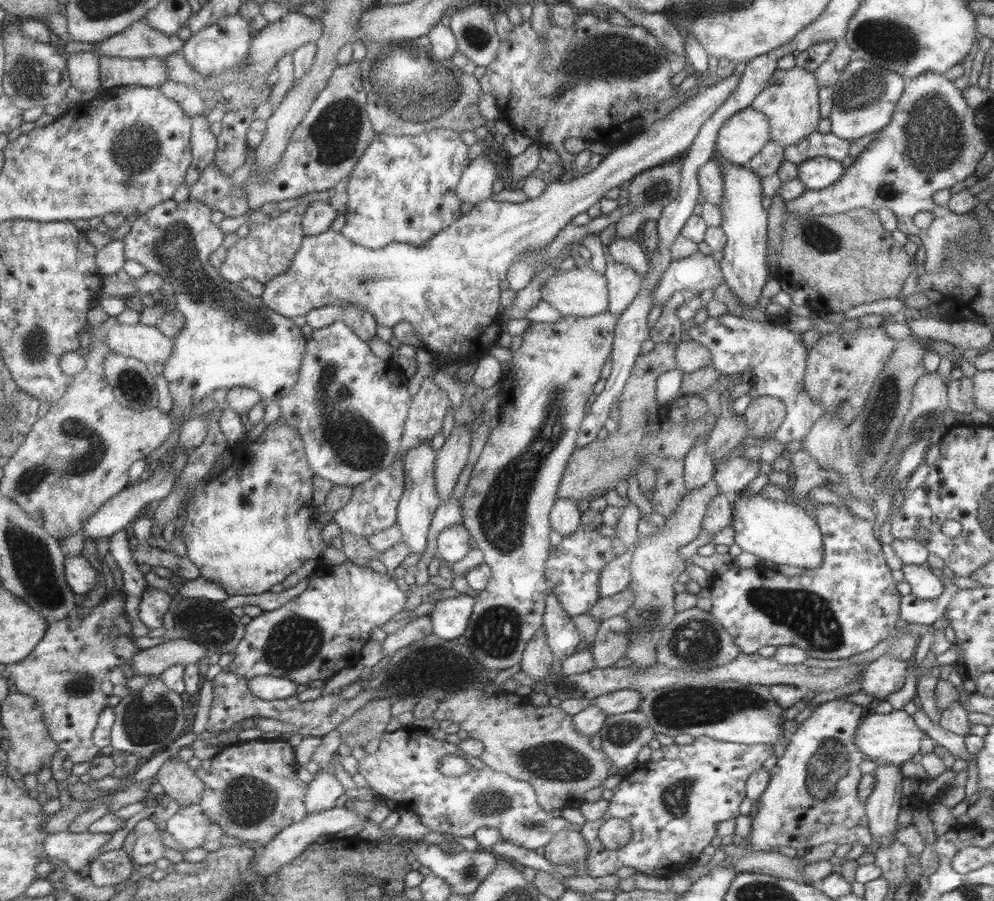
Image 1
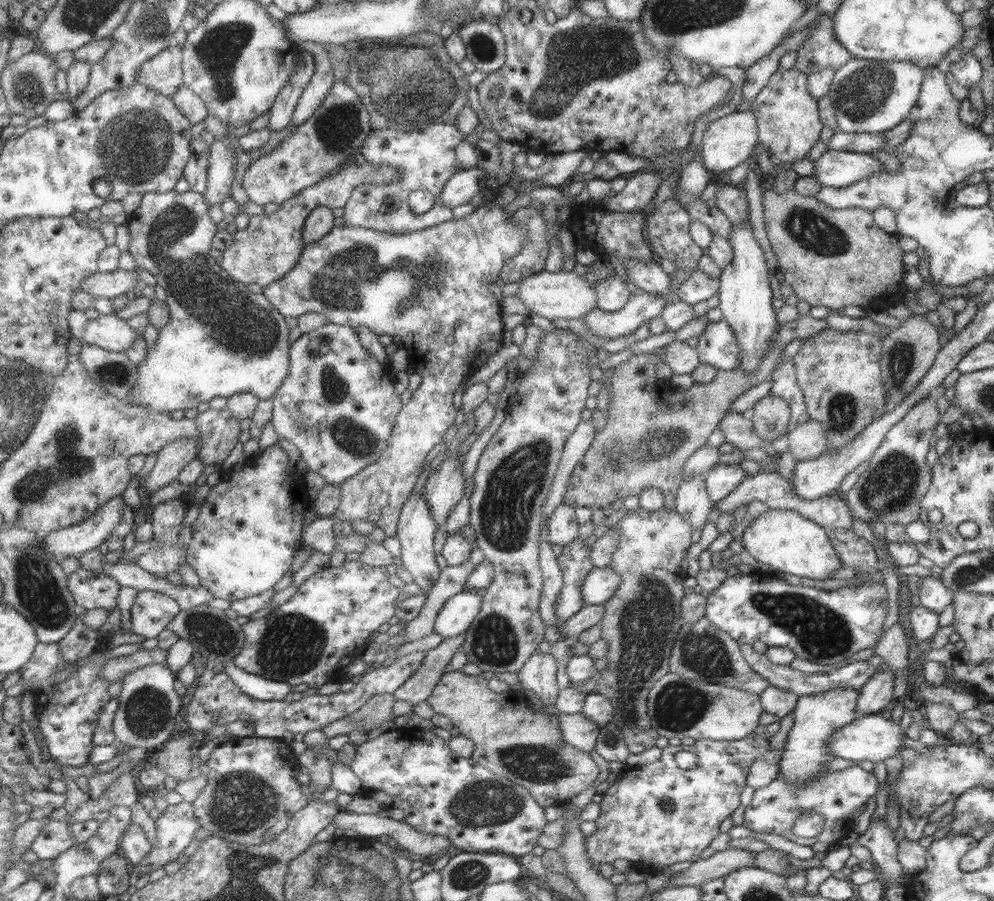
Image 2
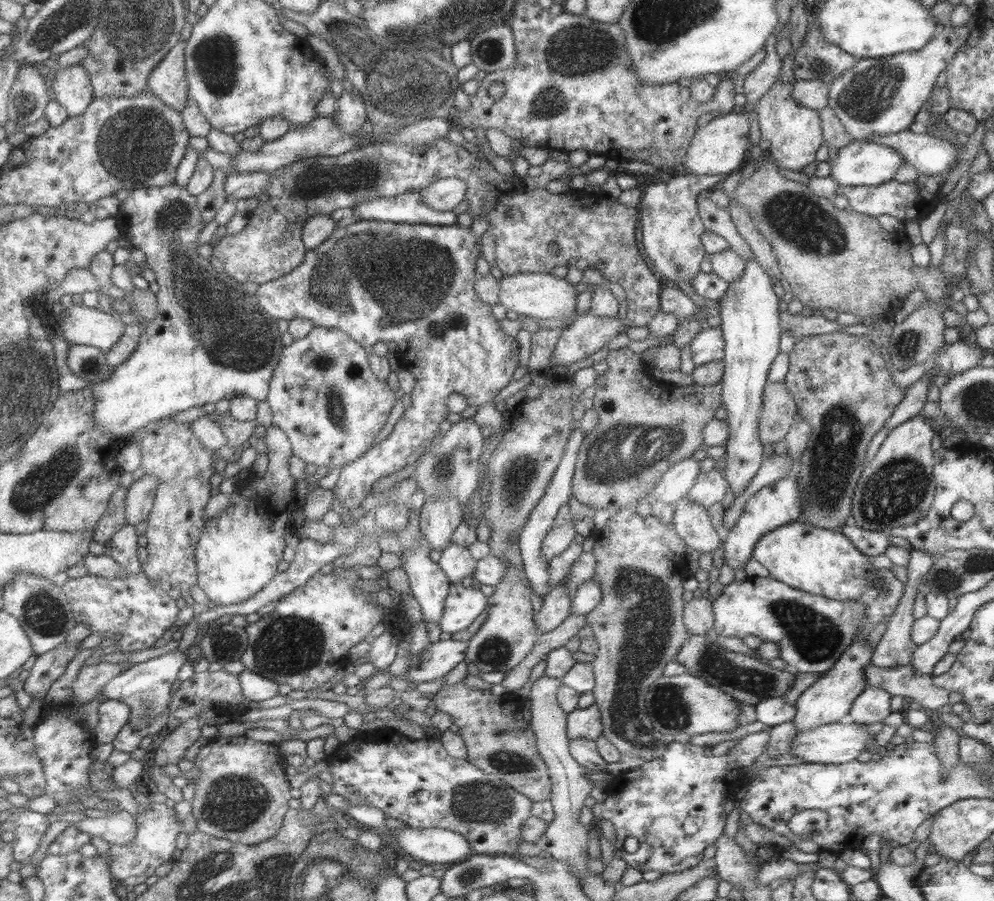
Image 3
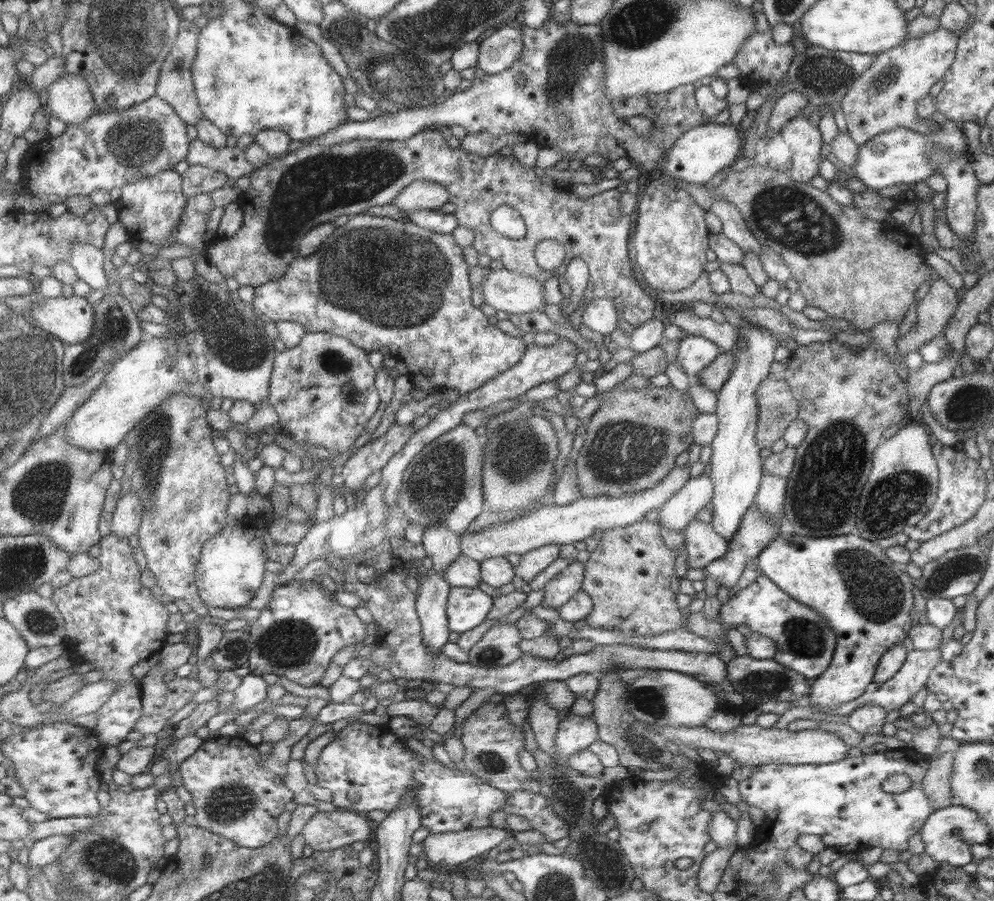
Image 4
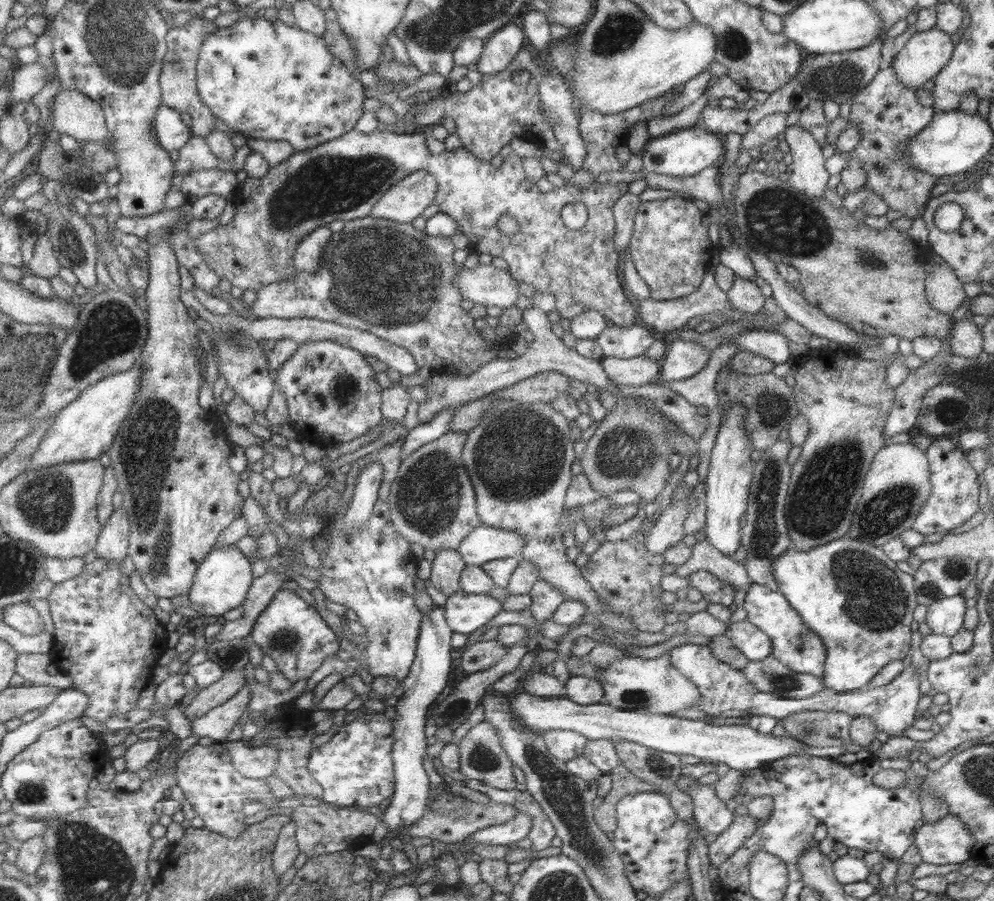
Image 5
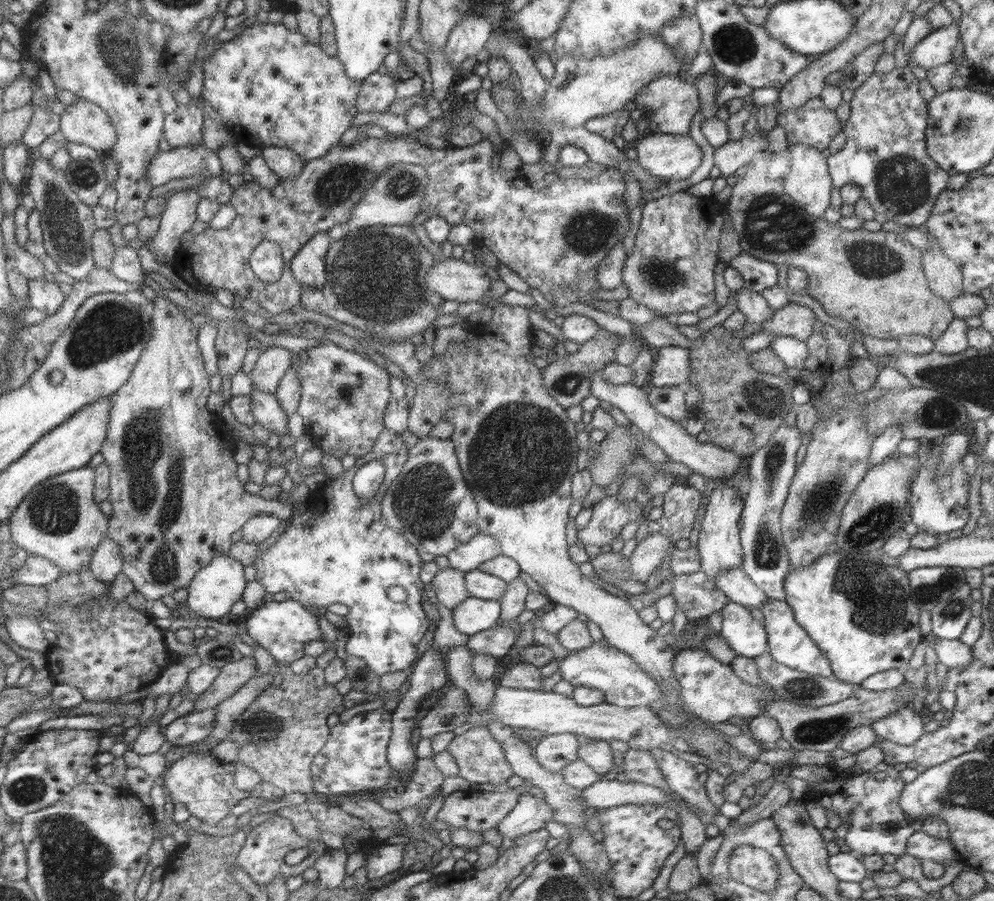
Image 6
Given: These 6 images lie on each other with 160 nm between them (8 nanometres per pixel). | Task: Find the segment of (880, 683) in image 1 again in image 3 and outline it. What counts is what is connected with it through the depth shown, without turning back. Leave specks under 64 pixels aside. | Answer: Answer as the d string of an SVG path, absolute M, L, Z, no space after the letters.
M866 686L856 697L847 719L857 724L881 722L891 713L890 694L879 687Z

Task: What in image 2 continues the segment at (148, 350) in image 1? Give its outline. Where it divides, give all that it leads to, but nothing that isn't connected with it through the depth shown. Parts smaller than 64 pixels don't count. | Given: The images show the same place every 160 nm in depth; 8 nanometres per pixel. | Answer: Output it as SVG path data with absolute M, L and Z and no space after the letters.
M100 314L95 320L88 320L83 331L86 345L96 344L108 351L125 353L136 343L139 333L129 324L127 319L115 314Z

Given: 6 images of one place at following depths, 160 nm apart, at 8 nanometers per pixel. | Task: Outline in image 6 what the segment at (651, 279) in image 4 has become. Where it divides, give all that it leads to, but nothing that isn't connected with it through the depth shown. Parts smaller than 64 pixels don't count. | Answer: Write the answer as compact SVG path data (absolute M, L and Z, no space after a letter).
M684 190L671 194L667 193L667 195L663 195L657 199L647 197L641 207L641 221L635 233L634 247L631 253L626 255L622 266L622 285L629 289L628 297L631 297L636 303L658 312L661 318L667 318L667 316L673 316L675 318L677 314L681 314L682 312L695 313L706 304L713 303L713 269L715 264L720 261L718 258L718 240L721 228L723 228L723 220L725 220L723 219L724 208L725 202L715 204L713 196L697 198L687 194Z

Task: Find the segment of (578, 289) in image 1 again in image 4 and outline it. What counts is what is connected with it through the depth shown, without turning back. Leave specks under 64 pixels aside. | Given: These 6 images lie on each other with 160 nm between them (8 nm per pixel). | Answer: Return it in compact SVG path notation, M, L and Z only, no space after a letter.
M505 267L488 272L482 295L484 304L509 315L541 311L546 305L542 283Z

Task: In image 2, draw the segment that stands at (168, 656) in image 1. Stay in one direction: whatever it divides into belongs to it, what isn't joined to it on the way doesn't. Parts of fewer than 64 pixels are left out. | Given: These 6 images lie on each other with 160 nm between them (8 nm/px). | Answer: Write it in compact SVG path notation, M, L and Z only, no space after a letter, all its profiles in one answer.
M154 647L152 649L140 649L136 653L127 656L113 657L100 672L100 677L111 682L123 681L133 671L152 664L163 664L169 656L169 649Z

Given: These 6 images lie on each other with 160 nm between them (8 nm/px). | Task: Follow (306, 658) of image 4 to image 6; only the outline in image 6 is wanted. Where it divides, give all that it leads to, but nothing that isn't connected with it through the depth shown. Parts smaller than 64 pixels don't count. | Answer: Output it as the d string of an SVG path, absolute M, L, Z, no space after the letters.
M272 599L251 610L248 630L254 642L264 648L277 665L288 666L293 660L304 656L304 648L308 642L323 640L317 619L299 601L287 599L278 602Z

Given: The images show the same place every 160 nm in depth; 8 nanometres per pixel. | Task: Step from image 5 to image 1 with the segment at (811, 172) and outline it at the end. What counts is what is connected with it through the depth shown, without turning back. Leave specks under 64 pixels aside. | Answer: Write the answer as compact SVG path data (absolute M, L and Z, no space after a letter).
M798 66L787 71L776 69L750 106L767 117L770 126L769 141L777 141L783 148L795 144L815 131L819 122L818 88L813 72Z

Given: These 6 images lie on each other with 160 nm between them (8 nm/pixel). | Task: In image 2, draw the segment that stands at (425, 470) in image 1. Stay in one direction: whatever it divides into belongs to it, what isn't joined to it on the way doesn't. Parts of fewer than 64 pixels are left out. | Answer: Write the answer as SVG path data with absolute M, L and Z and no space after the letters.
M411 494L401 506L399 514L398 523L396 524L396 536L400 542L401 555L398 564L409 572L413 582L420 586L421 593L426 596L435 580L439 578L441 571L434 560L433 541L437 524L429 514L429 506L423 500L423 495L415 498Z

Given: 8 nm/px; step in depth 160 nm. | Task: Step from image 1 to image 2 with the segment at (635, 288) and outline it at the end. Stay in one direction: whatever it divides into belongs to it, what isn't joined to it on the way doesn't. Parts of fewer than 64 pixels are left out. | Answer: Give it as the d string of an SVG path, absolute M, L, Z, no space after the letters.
M615 272L599 280L594 289L597 299L596 307L605 312L615 312L623 308L631 293L628 284L622 282Z

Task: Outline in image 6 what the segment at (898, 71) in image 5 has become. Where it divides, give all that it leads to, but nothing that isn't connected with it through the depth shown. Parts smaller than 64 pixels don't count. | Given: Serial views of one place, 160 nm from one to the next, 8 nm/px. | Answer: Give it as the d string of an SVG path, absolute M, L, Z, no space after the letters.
M956 23L933 29L924 36L909 52L908 60L925 71L951 61L951 51L957 42L959 30Z

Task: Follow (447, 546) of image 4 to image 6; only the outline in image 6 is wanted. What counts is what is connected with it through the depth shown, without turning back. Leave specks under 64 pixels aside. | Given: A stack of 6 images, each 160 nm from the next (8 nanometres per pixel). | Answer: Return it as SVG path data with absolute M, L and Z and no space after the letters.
M455 568L438 570L430 583L437 600L449 610L470 596L464 585L464 573Z

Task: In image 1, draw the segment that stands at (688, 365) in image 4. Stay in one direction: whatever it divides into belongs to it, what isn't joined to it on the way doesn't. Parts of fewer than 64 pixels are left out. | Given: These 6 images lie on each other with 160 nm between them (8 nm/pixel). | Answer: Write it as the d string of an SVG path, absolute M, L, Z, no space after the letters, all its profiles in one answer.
M723 313L717 317L707 317L703 323L689 327L693 341L708 348L711 366L721 375L739 374L752 370L751 393L756 396L769 396L782 400L786 406L786 416L775 430L773 439L780 444L803 439L809 433L813 422L825 414L824 408L816 403L804 389L804 372L808 348L802 334L787 329L786 325L763 324L745 317Z

